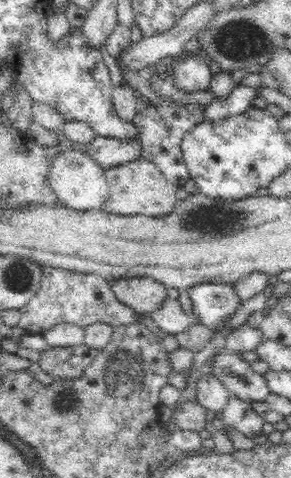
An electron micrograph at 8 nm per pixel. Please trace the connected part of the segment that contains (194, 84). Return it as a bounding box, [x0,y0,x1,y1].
[173,55,212,93]

